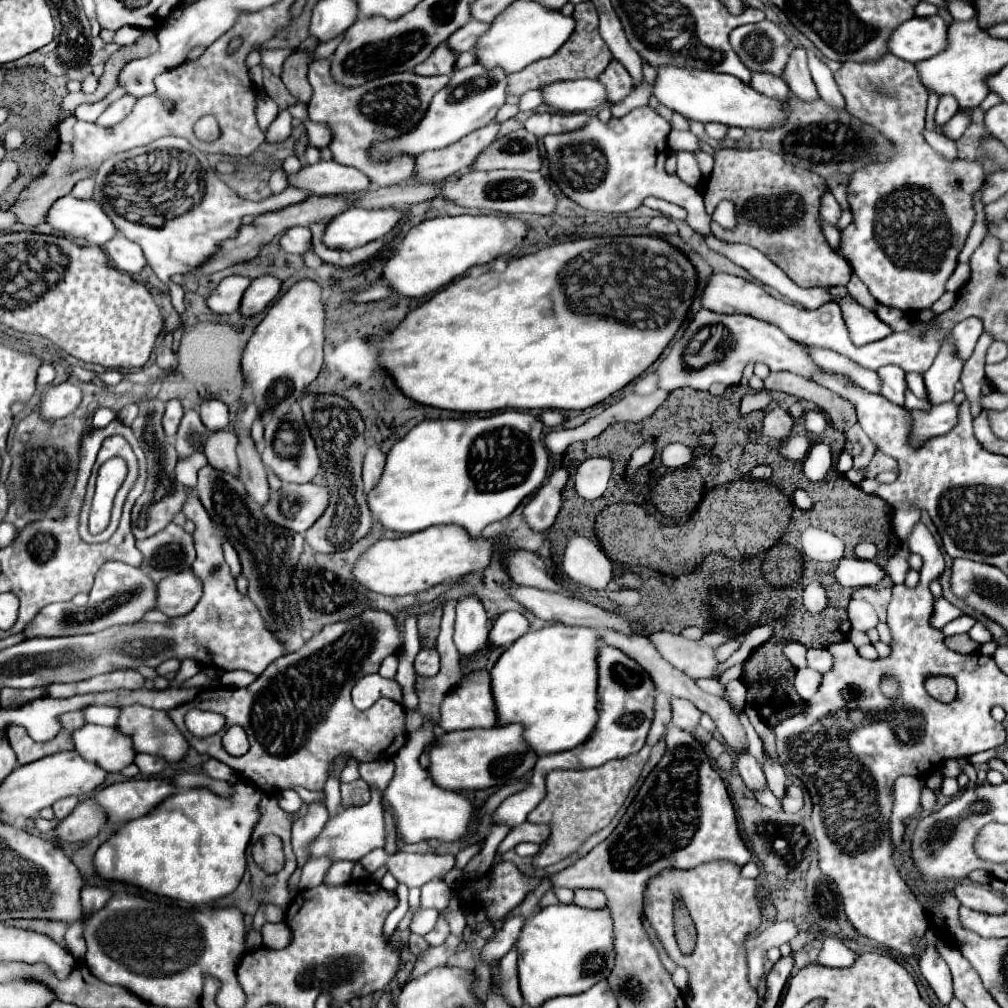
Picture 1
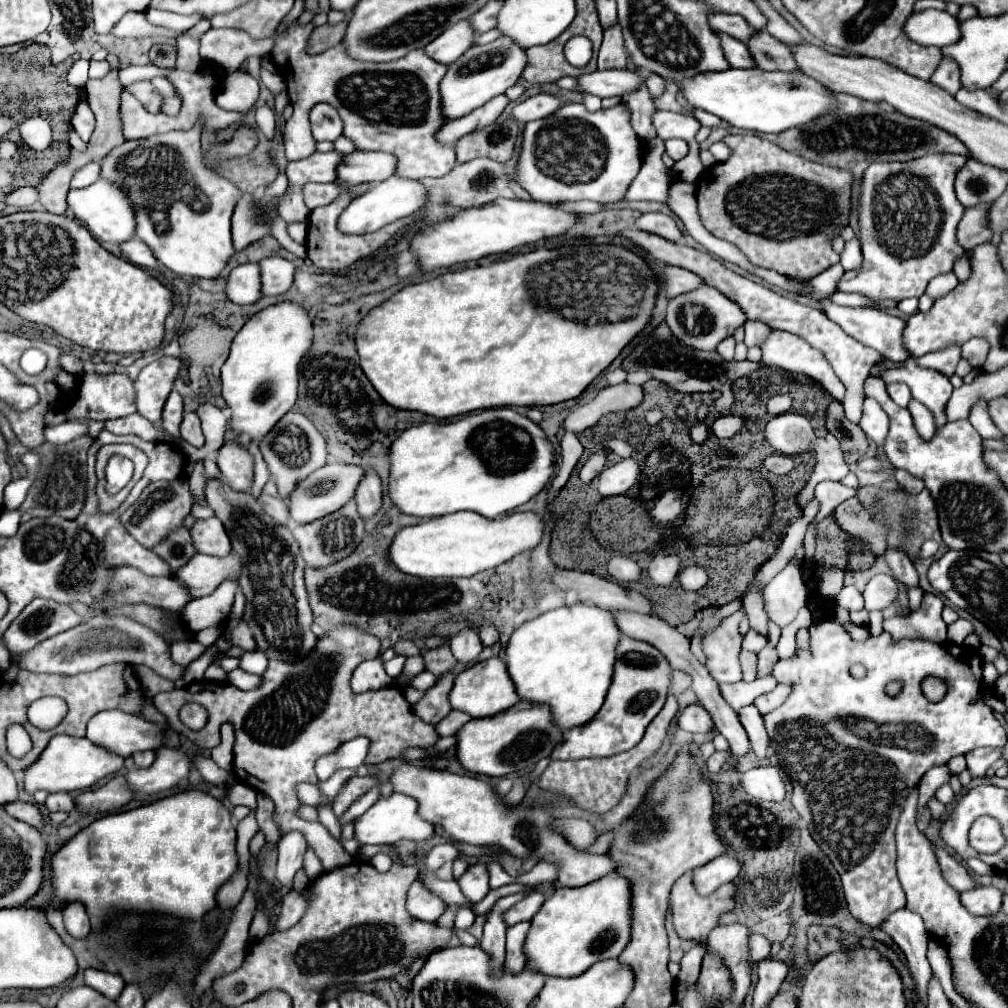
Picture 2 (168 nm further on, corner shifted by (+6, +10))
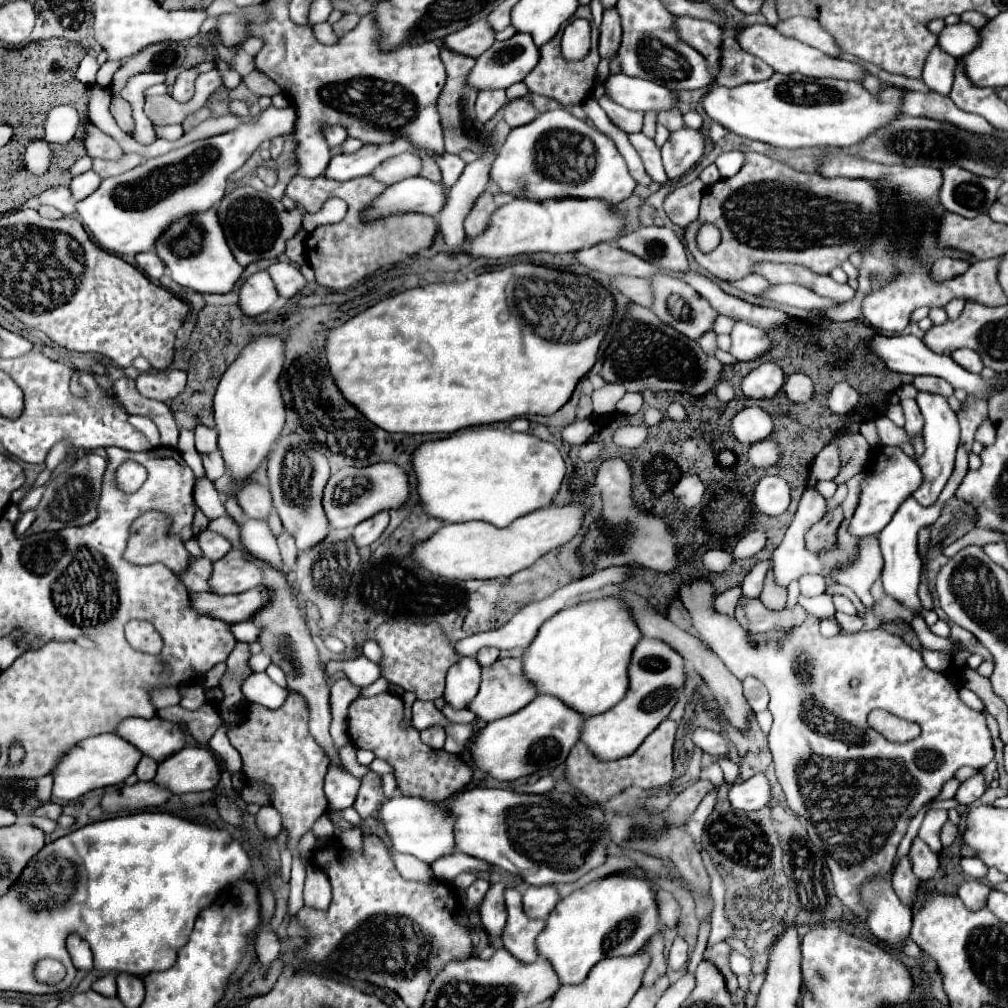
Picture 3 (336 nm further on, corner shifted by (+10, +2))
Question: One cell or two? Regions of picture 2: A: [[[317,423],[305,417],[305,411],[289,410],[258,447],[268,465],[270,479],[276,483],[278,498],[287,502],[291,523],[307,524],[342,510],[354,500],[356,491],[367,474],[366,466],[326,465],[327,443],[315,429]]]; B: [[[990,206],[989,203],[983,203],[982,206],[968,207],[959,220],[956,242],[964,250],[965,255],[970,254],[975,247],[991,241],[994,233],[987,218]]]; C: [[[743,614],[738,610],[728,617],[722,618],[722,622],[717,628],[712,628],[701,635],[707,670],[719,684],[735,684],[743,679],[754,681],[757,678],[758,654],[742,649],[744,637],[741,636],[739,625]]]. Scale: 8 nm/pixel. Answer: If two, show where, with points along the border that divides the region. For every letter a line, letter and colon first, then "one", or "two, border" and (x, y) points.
A: two, border (325, 465), (314, 470), (285, 500)
B: one
C: two, border (741, 647), (738, 654), (738, 664), (741, 675), (744, 678)

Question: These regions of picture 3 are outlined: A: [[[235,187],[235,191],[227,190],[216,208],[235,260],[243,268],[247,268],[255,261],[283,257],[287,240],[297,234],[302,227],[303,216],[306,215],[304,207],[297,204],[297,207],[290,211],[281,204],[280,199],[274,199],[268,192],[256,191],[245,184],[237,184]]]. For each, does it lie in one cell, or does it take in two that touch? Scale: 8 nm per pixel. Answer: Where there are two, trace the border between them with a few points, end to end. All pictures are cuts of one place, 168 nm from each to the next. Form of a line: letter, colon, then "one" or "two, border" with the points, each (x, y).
A: one

